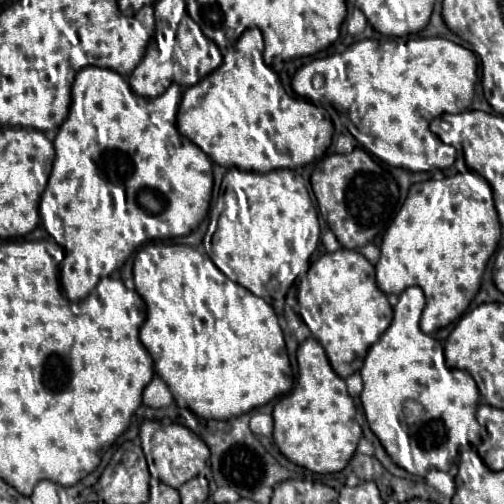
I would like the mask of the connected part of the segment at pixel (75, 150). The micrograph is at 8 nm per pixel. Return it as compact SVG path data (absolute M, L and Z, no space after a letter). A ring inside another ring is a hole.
M90 65L90 67L84 67L82 71L76 73L76 81L72 85L70 115L62 123L62 127L60 127L60 131L58 131L58 135L56 135L53 141L55 158L52 165L52 173L49 175L48 183L39 206L39 214L44 229L64 251L64 259L60 263L60 283L63 292L66 293L66 297L70 301L82 301L84 297L88 297L96 289L96 285L98 285L98 281L102 277L108 277L112 271L120 269L124 265L124 261L142 245L148 243L148 241L184 237L190 231L194 231L204 221L204 217L207 217L213 188L213 163L210 157L206 157L206 153L202 153L202 149L198 149L198 145L194 145L188 139L182 139L180 133L178 133L178 129L176 129L176 111L178 111L178 105L180 105L180 95L182 95L180 85L170 85L170 89L166 89L166 93L162 93L156 99L140 97L140 95L136 95L130 89L130 85L126 83L126 79L122 75L118 75L116 71L112 71L112 69L102 69L102 67L92 67Z

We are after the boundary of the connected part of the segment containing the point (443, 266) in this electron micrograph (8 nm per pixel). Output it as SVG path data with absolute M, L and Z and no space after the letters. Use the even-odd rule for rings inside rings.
M468 170L440 181L424 181L410 187L410 193L382 239L382 257L376 263L376 281L385 294L400 295L406 288L418 285L426 295L426 309L422 313L420 328L432 333L456 321L470 305L480 289L480 279L488 259L497 250L501 239L501 224L494 209L492 189L484 177Z

